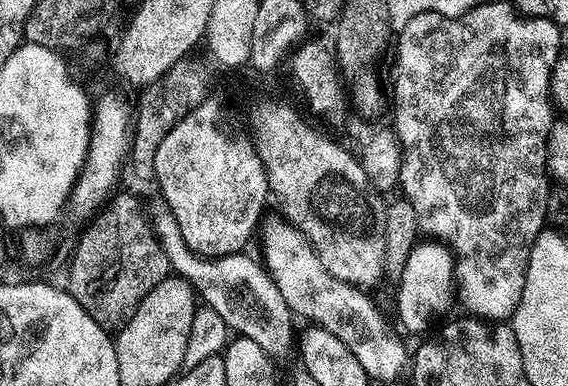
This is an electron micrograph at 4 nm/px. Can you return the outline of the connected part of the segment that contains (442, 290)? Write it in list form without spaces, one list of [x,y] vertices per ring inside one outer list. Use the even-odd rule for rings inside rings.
[[[439,242],[417,243],[398,275],[396,310],[401,324],[410,332],[427,333],[432,322],[438,319],[454,300],[455,261],[447,247]]]

